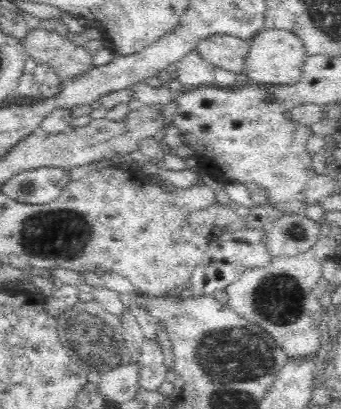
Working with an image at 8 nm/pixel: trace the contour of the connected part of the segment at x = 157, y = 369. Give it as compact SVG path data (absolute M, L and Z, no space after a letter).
M144 340L138 354L138 362L141 365L140 386L147 392L158 392L158 388L166 382L167 366L164 364L164 354L161 347Z

